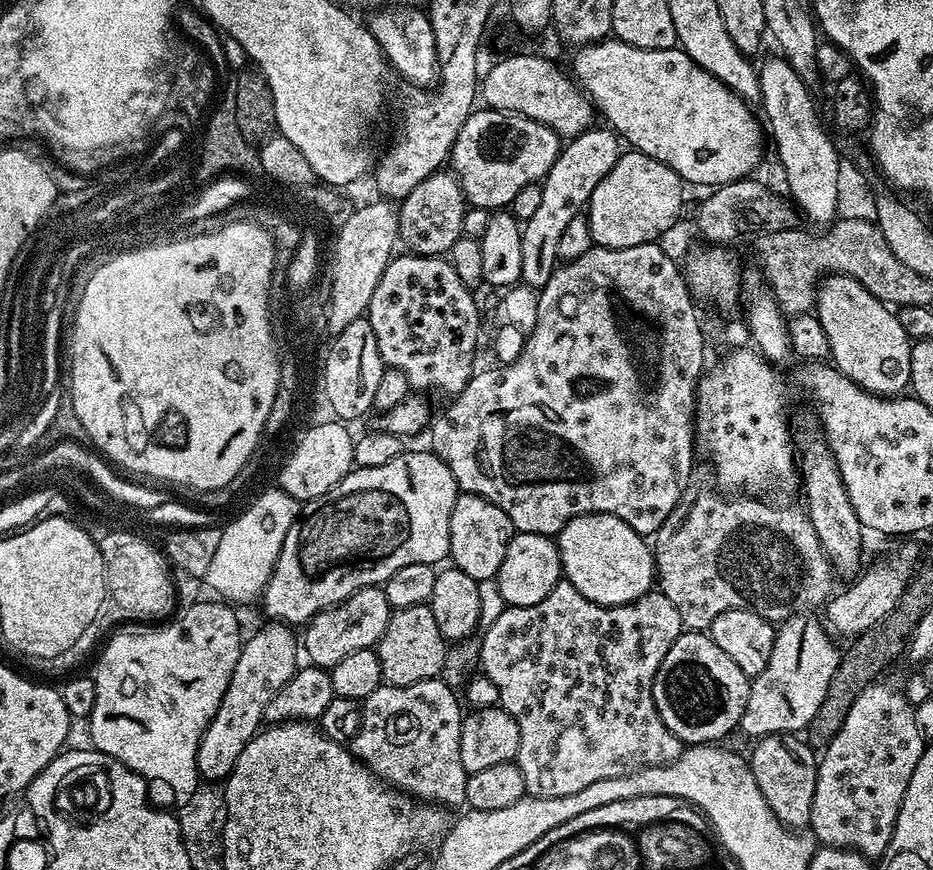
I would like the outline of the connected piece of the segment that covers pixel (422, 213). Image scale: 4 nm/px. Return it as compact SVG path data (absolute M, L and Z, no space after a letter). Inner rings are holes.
M439 170L432 176L424 178L418 186L411 190L398 204L398 215L400 217L400 235L399 239L404 240L413 248L415 255L420 258L440 258L443 257L458 242L458 238L464 235L462 218L466 211L466 201L464 191L460 189L460 182L455 175L448 170Z

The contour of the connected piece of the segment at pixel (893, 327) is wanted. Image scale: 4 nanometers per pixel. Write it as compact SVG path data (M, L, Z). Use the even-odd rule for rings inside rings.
M828 274L816 289L814 315L826 330L831 363L858 387L874 396L895 398L911 385L910 350L913 341L902 330L899 315L852 276Z

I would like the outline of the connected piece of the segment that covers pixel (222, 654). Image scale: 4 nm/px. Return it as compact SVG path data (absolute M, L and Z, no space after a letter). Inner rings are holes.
M228 602L216 603L220 604L192 604L184 613L182 613L183 611L179 613L179 616L181 615L180 620L173 619L171 622L164 622L159 626L128 626L125 632L114 633L109 638L108 645L101 650L100 661L96 664L96 672L94 671L96 697L94 698L94 710L86 724L86 727L92 731L91 747L112 755L130 770L134 770L139 776L144 777L145 780L149 782L157 780L158 783L165 784L174 795L180 796L179 798L192 796L197 790L198 781L201 779L200 771L196 768L196 755L198 754L200 739L210 726L210 722L222 702L222 694L226 694L226 686L230 686L230 678L234 674L234 666L238 666L242 647L240 620L236 617L237 609Z

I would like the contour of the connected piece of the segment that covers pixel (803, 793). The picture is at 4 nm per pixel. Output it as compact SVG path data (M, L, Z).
M777 734L775 736L761 736L755 741L756 744L752 748L752 756L750 755L750 767L754 774L754 782L758 782L758 790L762 794L764 801L768 803L768 808L776 816L776 821L783 824L789 830L804 830L810 825L810 810L814 802L814 790L816 789L816 769L818 767L818 756L814 751L811 743L807 739L801 738L796 734Z

